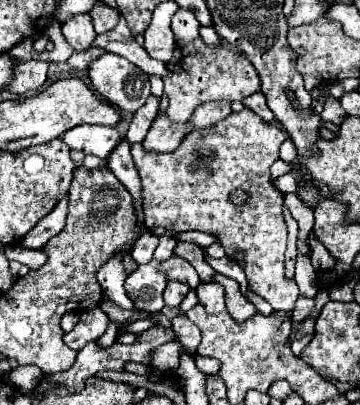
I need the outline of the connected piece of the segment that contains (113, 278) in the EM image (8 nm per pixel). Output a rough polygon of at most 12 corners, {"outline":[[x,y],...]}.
{"outline":[[118,258],[98,270],[98,282],[114,304],[138,312],[126,296],[126,272]]}

